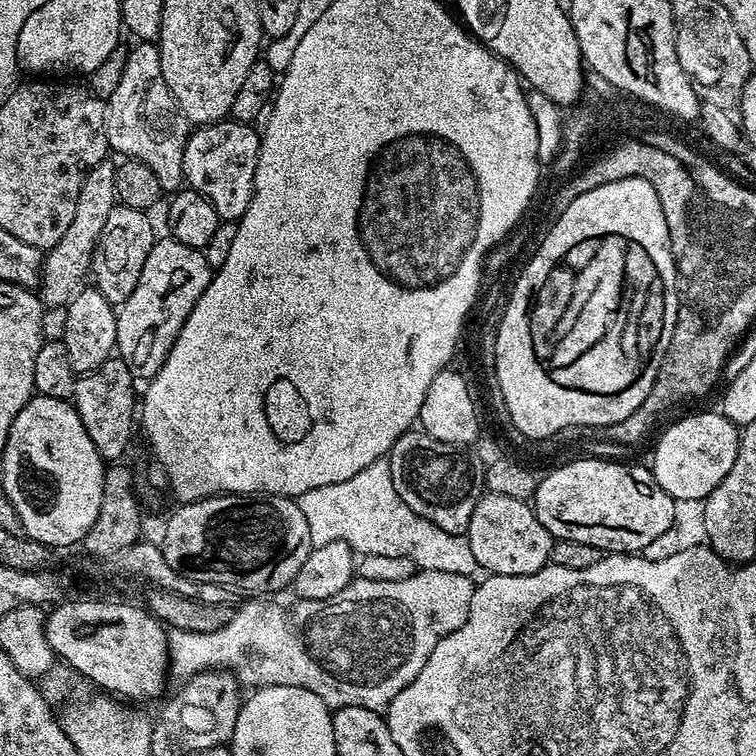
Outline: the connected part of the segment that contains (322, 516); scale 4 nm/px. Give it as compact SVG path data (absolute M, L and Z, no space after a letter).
M387 459L370 462L366 470L358 470L358 474L346 478L346 482L318 486L318 490L310 490L298 497L298 503L306 517L306 526L310 526L313 548L341 540L361 557L385 556L388 560L396 560L399 556L408 556L417 569L446 570L463 576L472 576L477 571L467 535L455 536L434 526L434 522L414 514L414 510L398 498Z

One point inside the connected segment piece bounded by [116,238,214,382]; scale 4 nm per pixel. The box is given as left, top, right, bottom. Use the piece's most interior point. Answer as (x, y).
(149, 322)

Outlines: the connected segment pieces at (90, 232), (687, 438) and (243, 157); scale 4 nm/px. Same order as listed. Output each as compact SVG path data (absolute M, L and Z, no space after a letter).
M108 158L89 169L84 176L82 190L78 194L78 206L74 206L74 218L70 221L70 230L66 230L66 234L58 238L54 247L47 249L44 258L38 295L45 309L63 310L79 292L84 291L92 270L96 243L102 234L102 226L106 226L106 218L110 218L110 210L114 210L118 203L114 186L115 177L116 164Z
M719 411L696 412L693 416L682 417L661 434L650 467L658 486L662 486L662 490L666 490L673 500L703 502L718 482L730 474L730 466L734 466L734 458L738 454L739 441L737 425L731 424Z
M225 118L217 124L197 127L189 135L184 151L184 178L191 191L202 194L214 206L221 221L239 222L254 194L254 170L258 166L259 131L252 124Z

